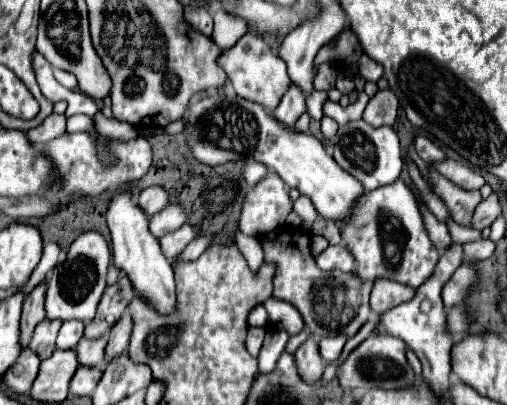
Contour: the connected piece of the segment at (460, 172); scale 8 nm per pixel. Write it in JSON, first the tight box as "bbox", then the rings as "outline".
{"bbox":[429,158,485,190],"outline":[[[445,158],[441,162],[435,162],[435,164],[429,164],[429,168],[437,170],[439,174],[443,174],[445,178],[459,184],[465,190],[479,190],[485,184],[485,178],[481,174],[477,174],[471,168],[467,168],[465,164],[449,160],[449,158]]]}

